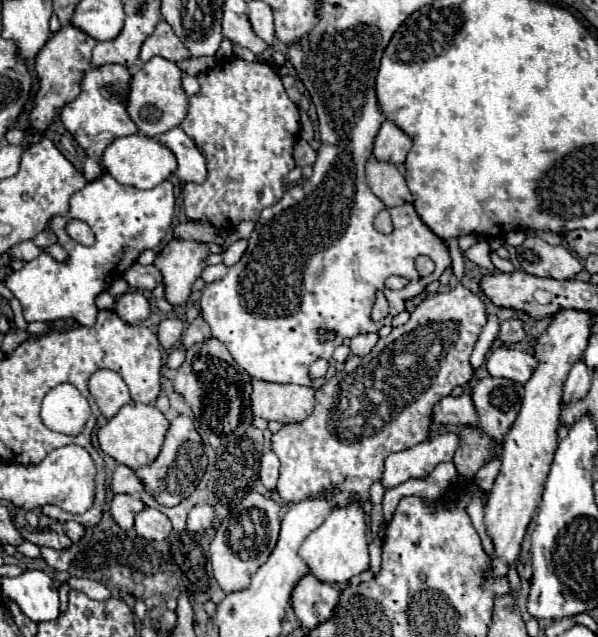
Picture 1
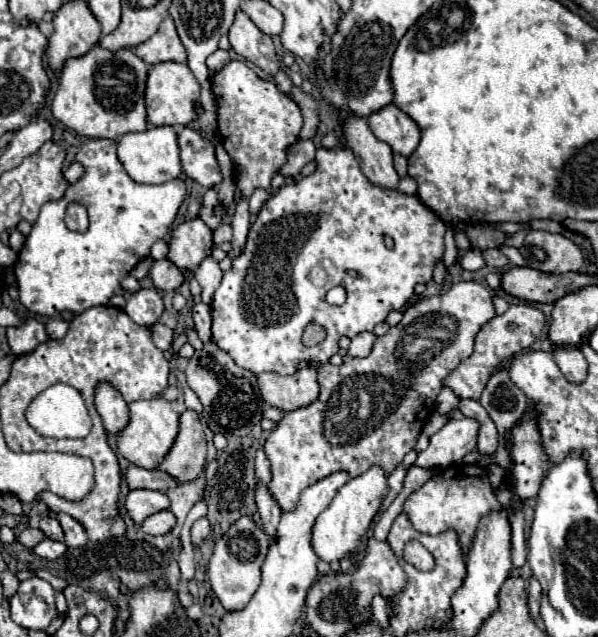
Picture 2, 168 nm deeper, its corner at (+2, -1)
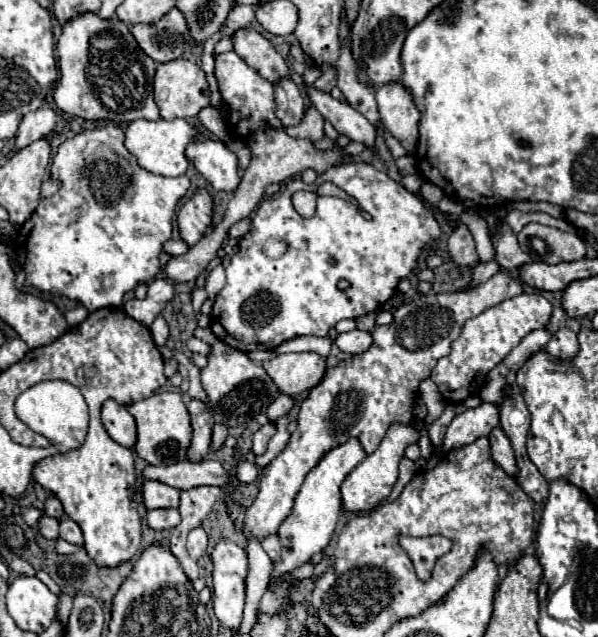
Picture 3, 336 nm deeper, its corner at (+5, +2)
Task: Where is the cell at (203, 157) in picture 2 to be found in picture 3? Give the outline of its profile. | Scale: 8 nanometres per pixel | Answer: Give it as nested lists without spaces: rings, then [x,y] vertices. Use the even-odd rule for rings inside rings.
[[[193,141],[187,147],[187,157],[195,163],[197,171],[221,191],[235,191],[241,183],[241,169],[237,155],[221,141]]]

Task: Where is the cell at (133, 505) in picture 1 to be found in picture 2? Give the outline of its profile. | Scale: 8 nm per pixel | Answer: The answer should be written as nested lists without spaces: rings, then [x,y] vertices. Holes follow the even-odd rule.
[[[130,490],[124,500],[124,508],[136,524],[142,524],[144,518],[168,508],[168,504],[166,494],[154,490]]]

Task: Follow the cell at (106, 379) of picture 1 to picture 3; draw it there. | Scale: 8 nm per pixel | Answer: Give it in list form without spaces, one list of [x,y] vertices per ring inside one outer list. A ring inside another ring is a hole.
[[[109,399],[105,405],[103,405],[103,411],[101,411],[101,419],[103,419],[103,425],[107,429],[107,433],[123,447],[127,449],[133,449],[135,447],[135,439],[137,439],[137,425],[135,425],[135,419],[133,415],[127,411],[125,405]]]

